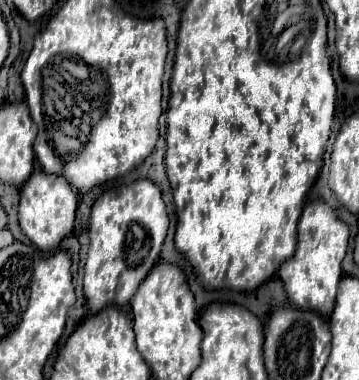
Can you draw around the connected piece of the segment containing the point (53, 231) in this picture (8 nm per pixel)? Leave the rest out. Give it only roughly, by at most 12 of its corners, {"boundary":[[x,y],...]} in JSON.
{"boundary":[[35,170],[19,190],[19,224],[41,250],[71,234],[79,194]]}

